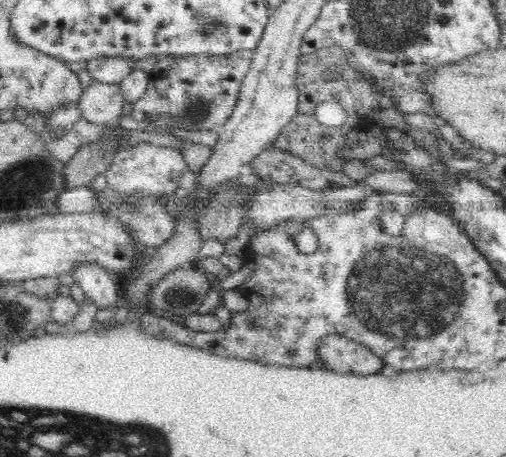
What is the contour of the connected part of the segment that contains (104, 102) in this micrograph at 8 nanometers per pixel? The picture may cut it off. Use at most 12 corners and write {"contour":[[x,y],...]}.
{"contour":[[94,80],[77,105],[83,119],[118,121],[125,102],[120,84]]}

